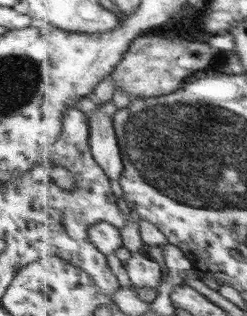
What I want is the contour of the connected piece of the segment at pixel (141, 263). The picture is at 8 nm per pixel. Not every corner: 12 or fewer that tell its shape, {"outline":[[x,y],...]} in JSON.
{"outline":[[132,253],[121,261],[134,287],[159,289],[160,263]]}

